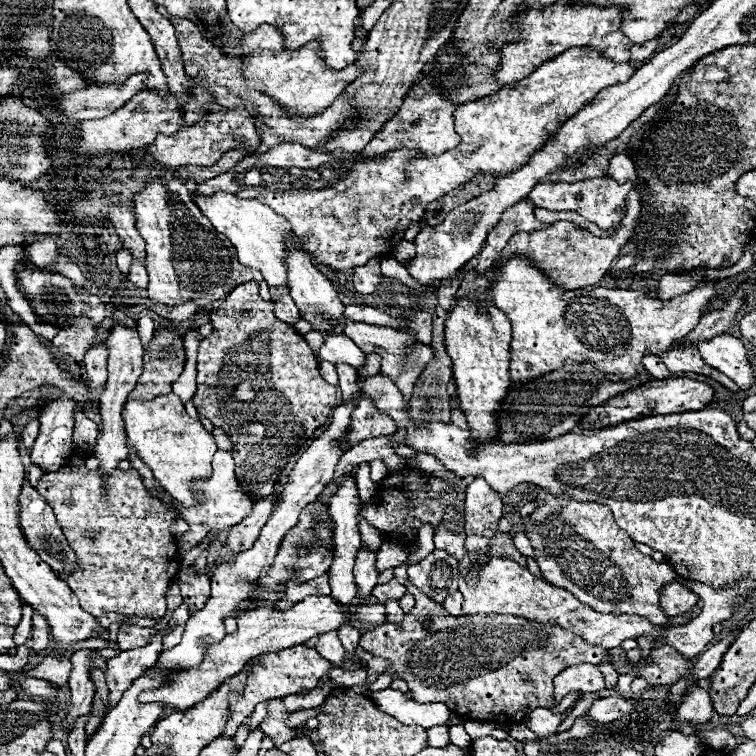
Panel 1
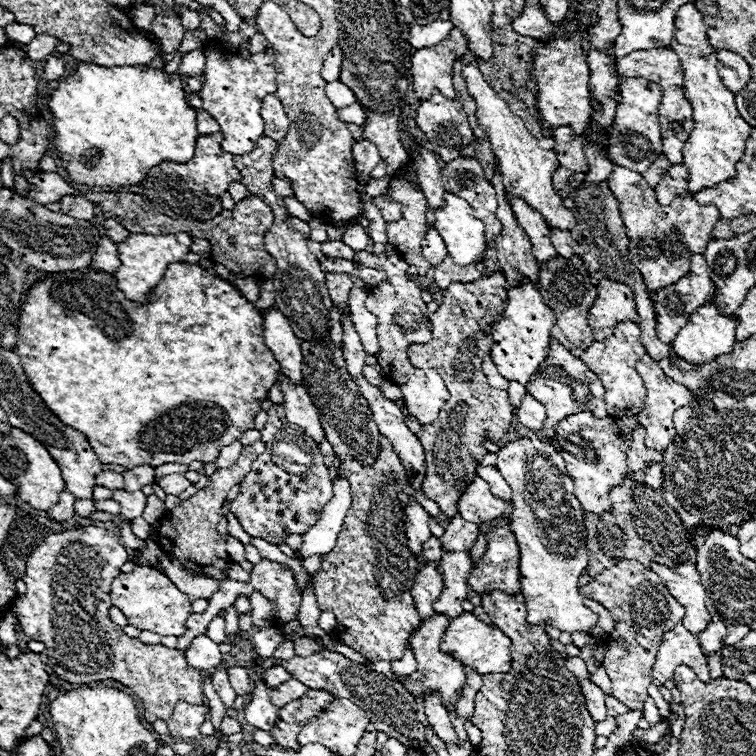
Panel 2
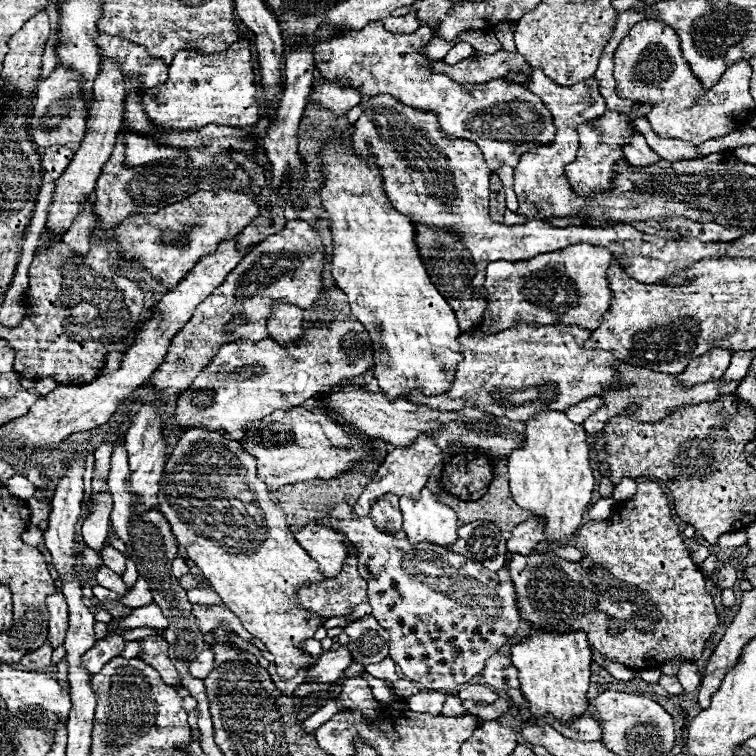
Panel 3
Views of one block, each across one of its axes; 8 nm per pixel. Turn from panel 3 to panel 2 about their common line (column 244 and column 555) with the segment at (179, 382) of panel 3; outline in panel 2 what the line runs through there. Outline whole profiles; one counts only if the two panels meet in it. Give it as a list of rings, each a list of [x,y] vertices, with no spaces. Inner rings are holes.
[[[576,254],[570,258],[552,258],[552,262],[540,264],[540,294],[548,308],[556,314],[556,326],[552,328],[552,338],[564,344],[574,356],[582,356],[592,344],[592,328],[588,326],[588,310],[596,298],[596,286],[590,282],[590,274],[584,268],[584,260]]]

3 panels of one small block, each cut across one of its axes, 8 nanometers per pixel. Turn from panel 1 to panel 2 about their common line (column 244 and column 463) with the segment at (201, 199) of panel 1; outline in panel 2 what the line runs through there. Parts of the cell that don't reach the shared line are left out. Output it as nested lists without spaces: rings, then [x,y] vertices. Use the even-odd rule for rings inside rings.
[[[450,192],[444,194],[446,206],[436,210],[436,230],[444,238],[446,250],[460,266],[482,260],[486,252],[484,224],[474,218],[474,210],[466,200]]]

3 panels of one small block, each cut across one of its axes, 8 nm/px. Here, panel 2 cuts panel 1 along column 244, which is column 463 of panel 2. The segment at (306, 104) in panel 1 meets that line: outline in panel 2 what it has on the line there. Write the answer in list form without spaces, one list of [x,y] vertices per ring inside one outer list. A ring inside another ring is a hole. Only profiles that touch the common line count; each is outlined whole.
[[[466,52],[464,58],[460,58],[460,62],[464,66],[462,74],[464,74],[464,80],[466,80],[466,90],[468,90],[468,94],[472,94],[472,98],[474,98],[474,102],[478,106],[480,128],[488,136],[488,140],[492,144],[492,152],[498,158],[498,170],[502,174],[504,188],[510,194],[514,194],[518,198],[524,198],[554,228],[570,230],[576,224],[576,218],[568,208],[562,206],[562,198],[556,194],[554,184],[552,184],[552,174],[556,172],[556,166],[558,166],[556,154],[552,150],[540,148],[538,140],[526,130],[524,120],[518,118],[516,114],[512,114],[508,104],[488,86],[488,82],[484,80],[472,52]]]

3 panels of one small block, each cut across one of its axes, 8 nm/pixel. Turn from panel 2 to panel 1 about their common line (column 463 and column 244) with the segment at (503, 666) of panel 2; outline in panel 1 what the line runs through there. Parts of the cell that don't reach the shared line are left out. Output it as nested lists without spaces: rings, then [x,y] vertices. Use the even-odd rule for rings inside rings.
[[[308,596],[284,612],[272,610],[270,606],[258,606],[236,618],[238,630],[234,634],[226,634],[226,638],[218,644],[208,644],[204,660],[198,668],[182,670],[182,674],[174,674],[174,678],[170,680],[170,686],[162,686],[158,690],[146,690],[140,694],[138,700],[140,702],[164,702],[170,712],[188,710],[192,704],[202,702],[202,698],[206,698],[206,694],[210,694],[210,690],[214,690],[214,686],[218,686],[226,678],[238,674],[250,658],[304,644],[306,640],[314,638],[316,634],[338,630],[342,624],[354,622],[354,620],[372,622],[376,626],[382,626],[388,622],[386,620],[386,604],[374,600],[374,602],[364,602],[364,604],[356,604],[356,606],[354,604],[344,606],[344,604],[338,604],[332,596]]]

